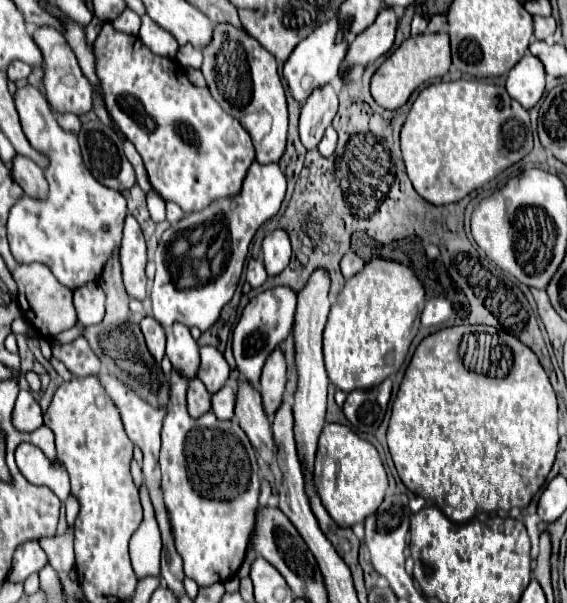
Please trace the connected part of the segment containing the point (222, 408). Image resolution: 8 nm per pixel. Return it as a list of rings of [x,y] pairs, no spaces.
[[[225,384],[225,388],[221,388],[221,392],[215,392],[213,400],[211,400],[211,410],[215,412],[215,416],[219,420],[231,420],[235,414],[233,412],[235,410],[235,390]]]

